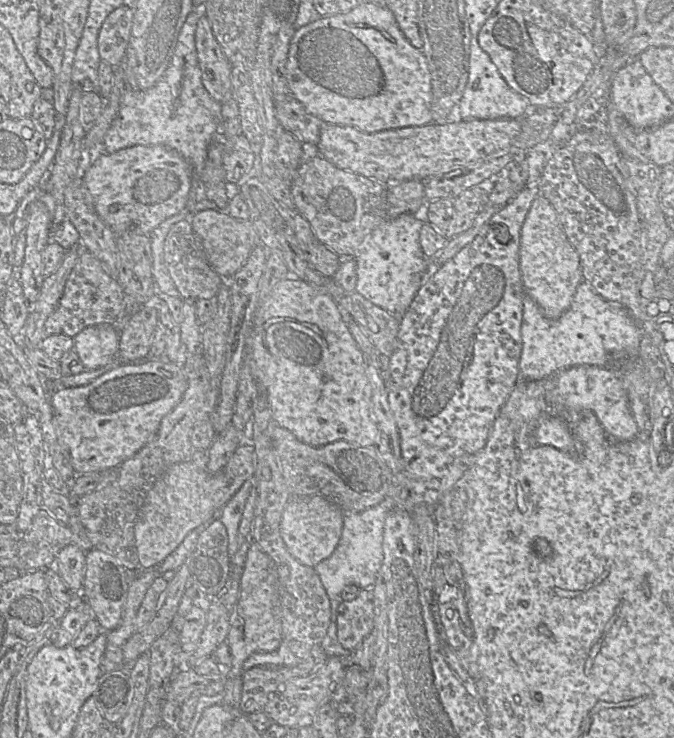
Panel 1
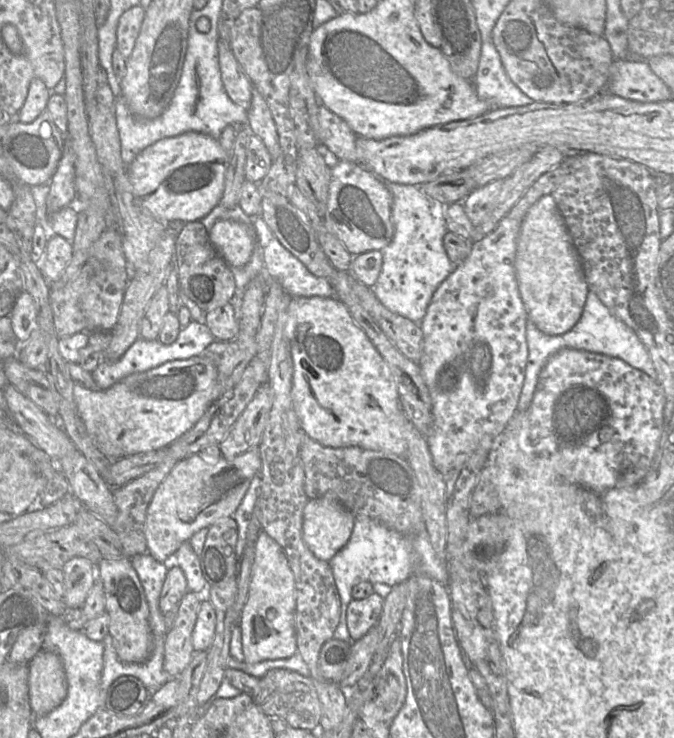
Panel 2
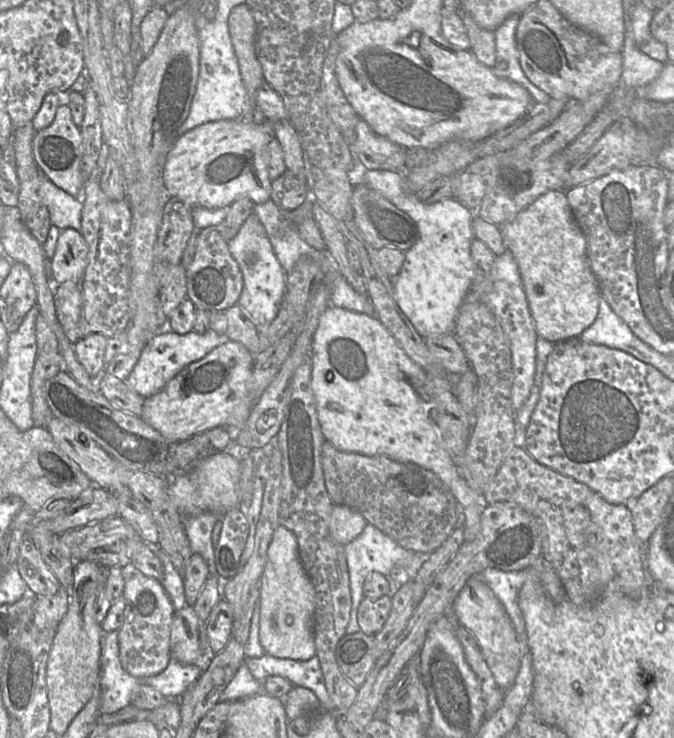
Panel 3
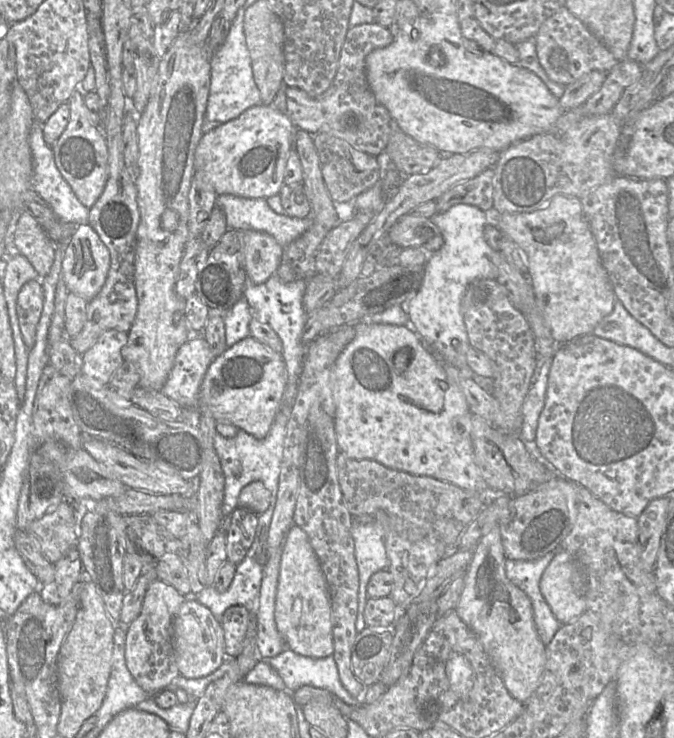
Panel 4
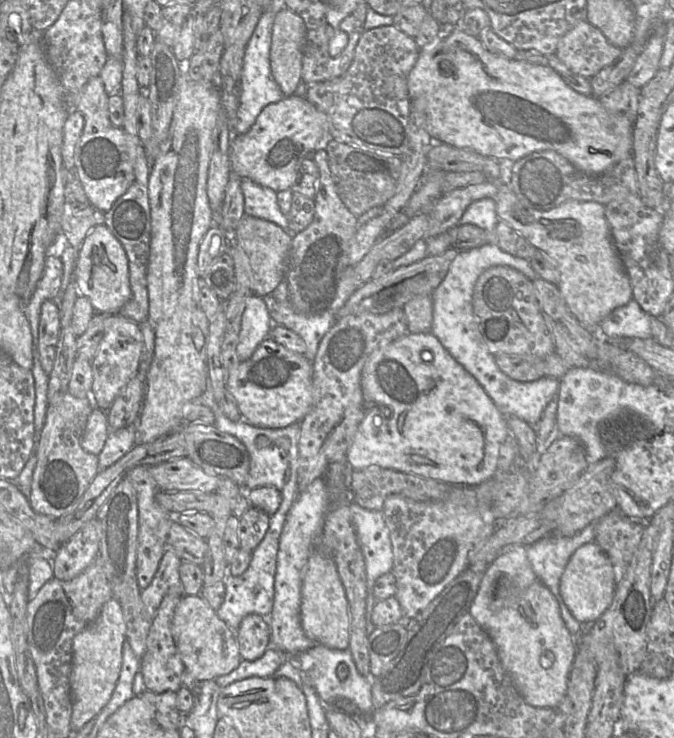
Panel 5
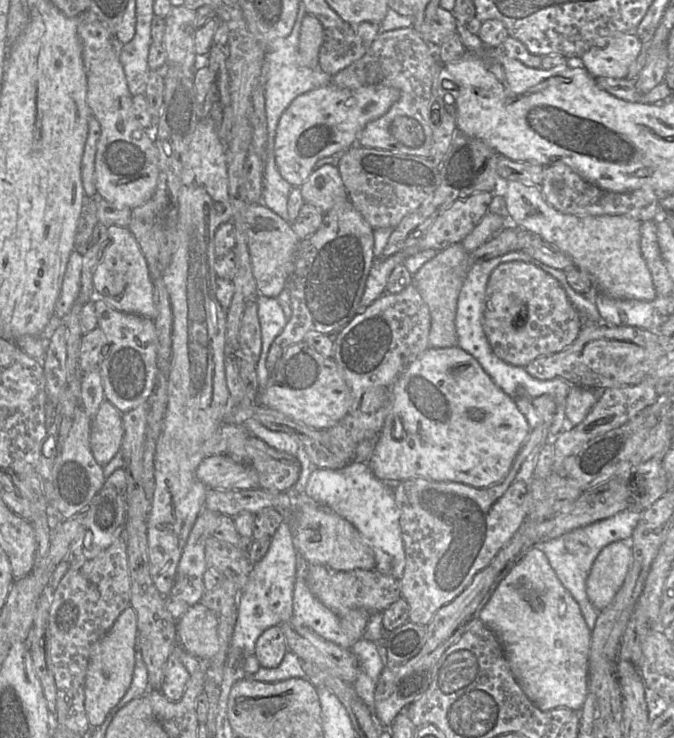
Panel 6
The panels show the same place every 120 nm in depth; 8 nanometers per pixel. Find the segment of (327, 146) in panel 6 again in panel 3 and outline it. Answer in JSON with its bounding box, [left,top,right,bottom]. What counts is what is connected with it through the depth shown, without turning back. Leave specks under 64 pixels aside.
[162,114,273,208]

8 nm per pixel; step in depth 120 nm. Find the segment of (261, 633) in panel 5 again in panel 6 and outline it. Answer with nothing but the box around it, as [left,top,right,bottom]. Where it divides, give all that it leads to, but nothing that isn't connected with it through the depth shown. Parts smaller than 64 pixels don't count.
[254,626,289,668]

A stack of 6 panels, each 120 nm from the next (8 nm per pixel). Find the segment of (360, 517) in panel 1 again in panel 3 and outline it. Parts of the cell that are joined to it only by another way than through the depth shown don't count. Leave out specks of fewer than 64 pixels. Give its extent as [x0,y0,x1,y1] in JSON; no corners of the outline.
[344,522,427,635]

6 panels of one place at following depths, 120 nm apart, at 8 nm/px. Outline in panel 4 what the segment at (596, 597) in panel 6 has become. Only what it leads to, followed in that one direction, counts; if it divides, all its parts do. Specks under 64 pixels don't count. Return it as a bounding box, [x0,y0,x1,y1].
[540,550,586,624]

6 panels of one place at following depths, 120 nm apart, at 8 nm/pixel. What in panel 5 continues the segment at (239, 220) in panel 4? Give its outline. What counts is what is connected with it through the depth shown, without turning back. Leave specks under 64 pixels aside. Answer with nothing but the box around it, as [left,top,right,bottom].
[241,180,289,231]

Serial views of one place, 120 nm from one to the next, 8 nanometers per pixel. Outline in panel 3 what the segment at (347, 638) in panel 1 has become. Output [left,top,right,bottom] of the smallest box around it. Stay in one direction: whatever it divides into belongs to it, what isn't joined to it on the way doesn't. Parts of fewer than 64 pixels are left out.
[357,595,392,635]

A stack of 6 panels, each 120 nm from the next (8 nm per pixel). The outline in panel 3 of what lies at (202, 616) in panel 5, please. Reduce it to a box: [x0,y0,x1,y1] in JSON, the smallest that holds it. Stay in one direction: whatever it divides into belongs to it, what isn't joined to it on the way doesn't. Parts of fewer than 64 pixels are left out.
[171,606,214,670]

